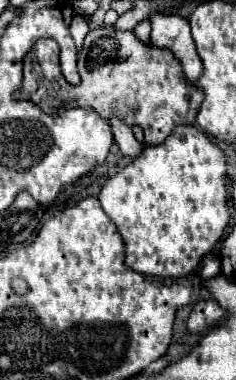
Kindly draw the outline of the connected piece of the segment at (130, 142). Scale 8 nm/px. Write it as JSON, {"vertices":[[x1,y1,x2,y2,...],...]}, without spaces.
{"vertices":[[111,120,111,130,113,130,113,136,115,136,115,142,119,144,123,156,127,158,137,158,141,152,143,152,143,144,139,144,131,132,129,126,121,124,119,120]]}

